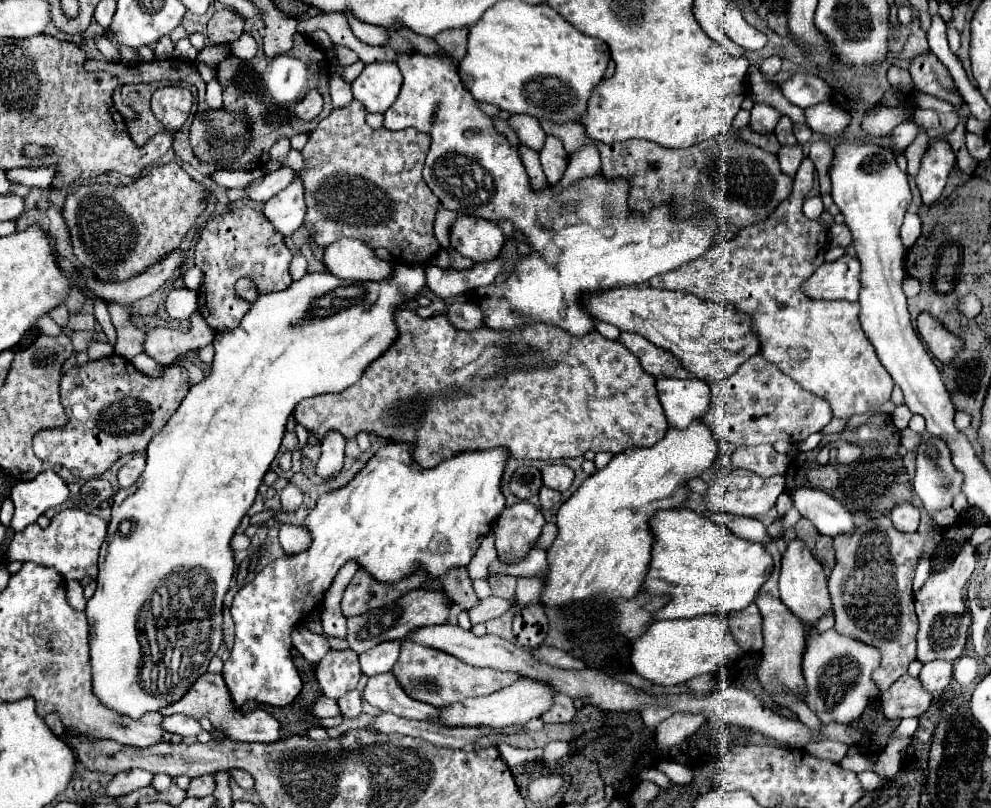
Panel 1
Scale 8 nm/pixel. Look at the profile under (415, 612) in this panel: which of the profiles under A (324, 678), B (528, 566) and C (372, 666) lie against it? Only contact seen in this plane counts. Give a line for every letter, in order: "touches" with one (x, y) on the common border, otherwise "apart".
A: touches (354, 651)
B: apart
C: touches (380, 643)

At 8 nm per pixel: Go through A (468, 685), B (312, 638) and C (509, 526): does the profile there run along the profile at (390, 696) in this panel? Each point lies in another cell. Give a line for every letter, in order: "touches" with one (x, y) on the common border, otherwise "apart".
A: touches (409, 695)
B: apart
C: apart

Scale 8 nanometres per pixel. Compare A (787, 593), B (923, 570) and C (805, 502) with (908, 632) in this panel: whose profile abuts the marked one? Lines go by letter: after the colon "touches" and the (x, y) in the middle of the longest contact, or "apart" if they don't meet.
A: touches (828, 593)
B: touches (915, 569)
C: touches (846, 536)

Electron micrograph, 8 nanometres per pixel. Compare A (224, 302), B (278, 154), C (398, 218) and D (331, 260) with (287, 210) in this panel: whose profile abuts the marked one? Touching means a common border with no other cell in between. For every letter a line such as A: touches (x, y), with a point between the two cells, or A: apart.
A: touches (272, 223)
B: apart
C: touches (304, 197)
D: apart

